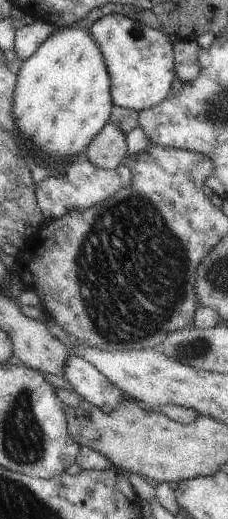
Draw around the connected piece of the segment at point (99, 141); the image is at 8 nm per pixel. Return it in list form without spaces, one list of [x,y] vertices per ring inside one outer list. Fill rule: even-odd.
[[[108,121],[100,134],[90,142],[85,151],[90,164],[102,168],[102,170],[114,170],[127,158],[128,146],[126,135],[116,124]]]

